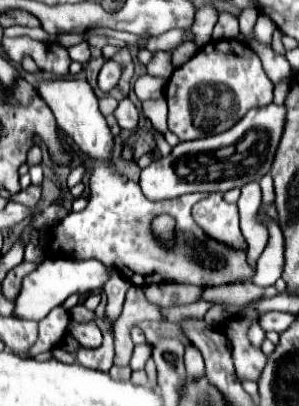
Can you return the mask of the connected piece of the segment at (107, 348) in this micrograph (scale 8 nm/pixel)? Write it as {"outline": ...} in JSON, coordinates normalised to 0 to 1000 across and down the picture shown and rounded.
{"outline":[[[348,828],[348,842],[334,857],[314,857],[314,862],[268,857],[254,867],[254,887],[288,906],[361,916],[381,897],[381,837],[375,837],[375,828]]]}

